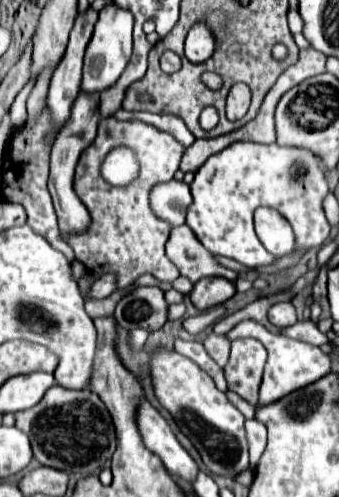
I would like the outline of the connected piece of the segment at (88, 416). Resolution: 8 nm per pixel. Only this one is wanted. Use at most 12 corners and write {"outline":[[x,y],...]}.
{"outline":[[54,384],[16,414],[42,466],[102,470],[112,418],[92,390]]}

